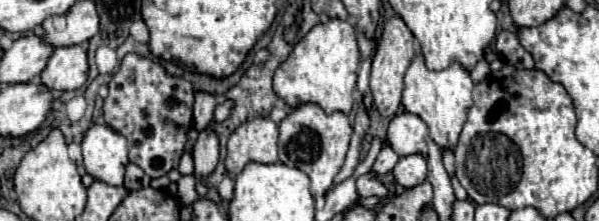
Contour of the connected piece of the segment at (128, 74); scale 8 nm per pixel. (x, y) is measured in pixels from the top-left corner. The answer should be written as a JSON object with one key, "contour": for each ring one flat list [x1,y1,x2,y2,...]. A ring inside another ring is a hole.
{"contour":[[126,54,120,64,120,70,110,80,110,92,104,100,104,120,108,126,126,136,130,146,130,162,138,164,150,178,160,178,172,168,176,168,180,162,186,144,186,134,192,126,192,102,194,88,188,80,170,76,162,64,152,62,150,58,144,58,140,54]]}

